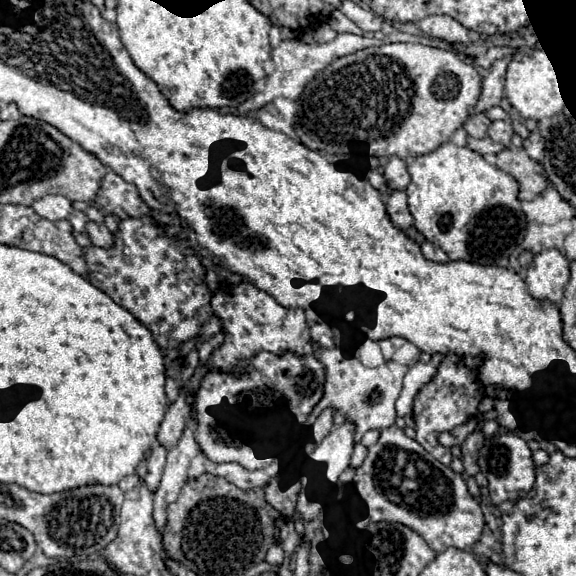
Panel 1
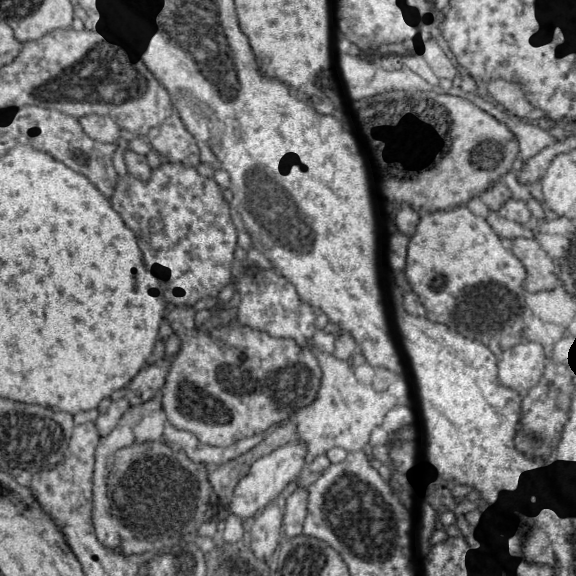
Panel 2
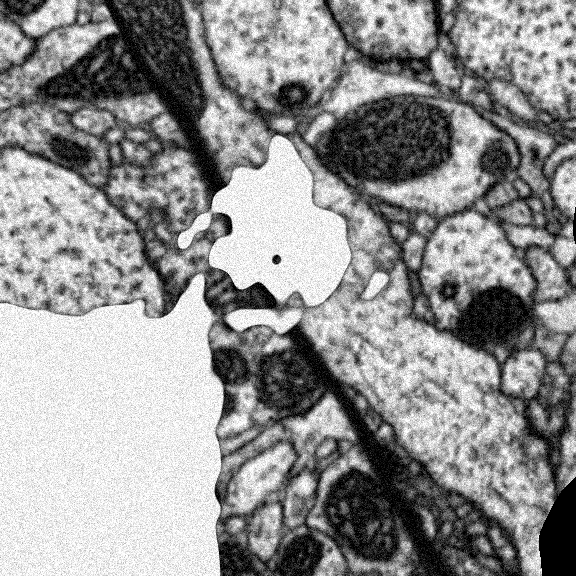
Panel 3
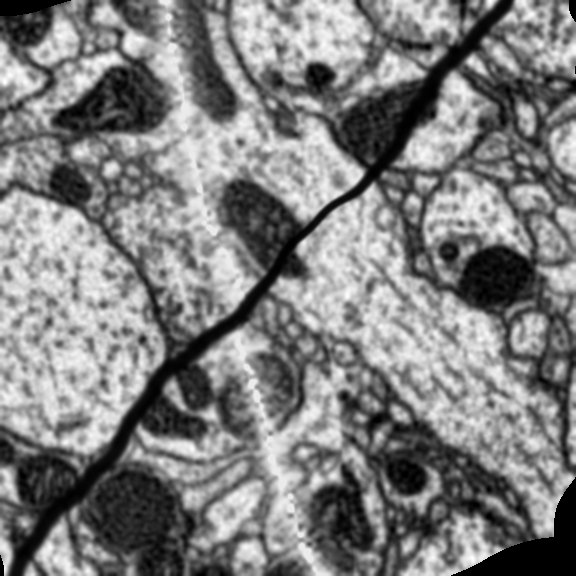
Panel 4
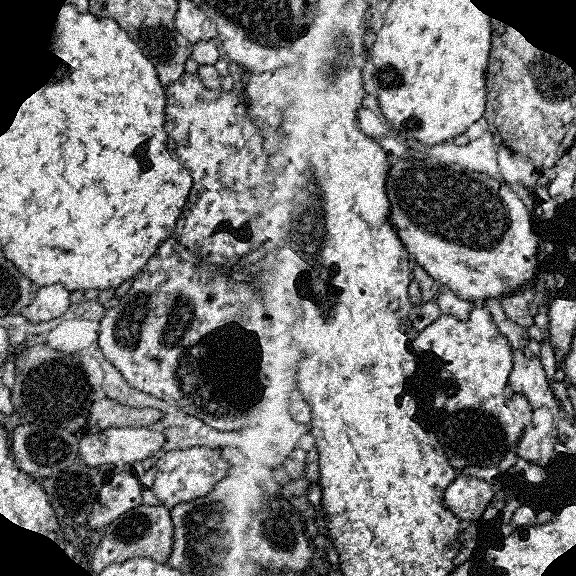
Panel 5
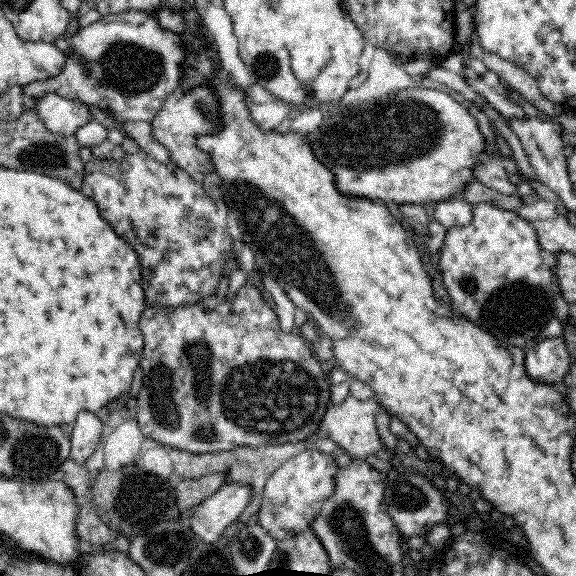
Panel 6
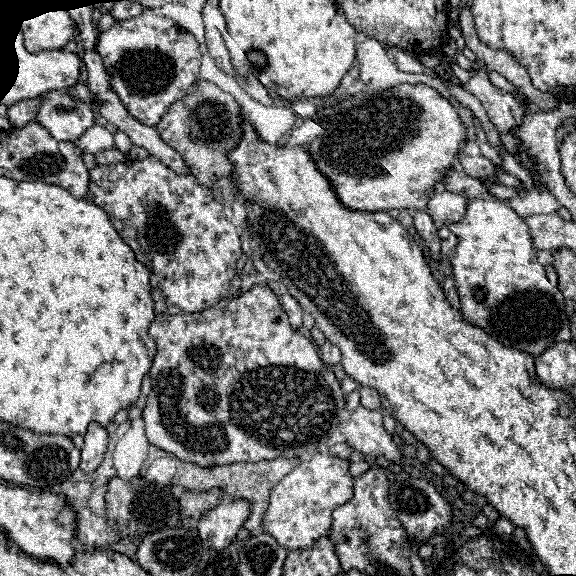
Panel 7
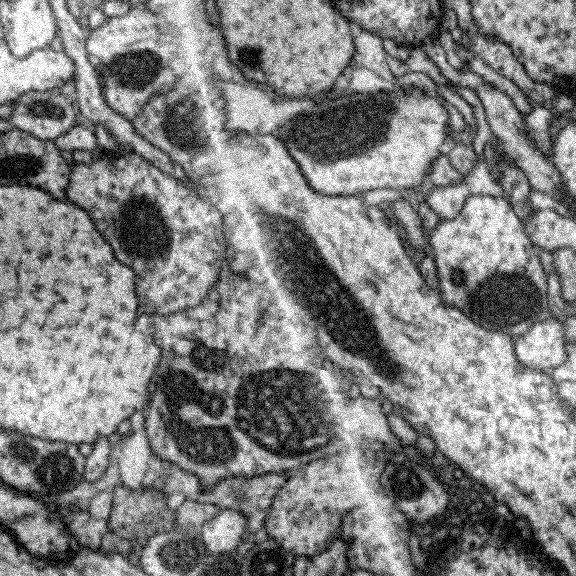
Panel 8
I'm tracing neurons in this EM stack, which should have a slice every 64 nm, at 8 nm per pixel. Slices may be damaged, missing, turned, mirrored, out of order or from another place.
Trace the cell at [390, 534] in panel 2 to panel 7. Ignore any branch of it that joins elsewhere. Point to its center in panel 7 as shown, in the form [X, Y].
[369, 536]

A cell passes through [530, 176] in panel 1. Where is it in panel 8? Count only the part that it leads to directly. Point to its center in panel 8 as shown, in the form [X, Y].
[575, 283]

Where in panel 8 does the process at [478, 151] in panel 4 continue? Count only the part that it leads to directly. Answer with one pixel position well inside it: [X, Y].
[463, 160]

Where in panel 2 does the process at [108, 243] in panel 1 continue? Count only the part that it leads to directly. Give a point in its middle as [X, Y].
[138, 166]

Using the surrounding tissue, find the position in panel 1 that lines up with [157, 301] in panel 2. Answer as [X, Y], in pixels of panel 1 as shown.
[155, 352]

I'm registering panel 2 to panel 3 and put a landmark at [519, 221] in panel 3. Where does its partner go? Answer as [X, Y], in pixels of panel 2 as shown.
[510, 216]

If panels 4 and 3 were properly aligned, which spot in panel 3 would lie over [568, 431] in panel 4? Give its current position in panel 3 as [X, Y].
[561, 468]

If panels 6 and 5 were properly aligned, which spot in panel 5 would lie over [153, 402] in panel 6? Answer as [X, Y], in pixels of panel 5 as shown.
[120, 319]

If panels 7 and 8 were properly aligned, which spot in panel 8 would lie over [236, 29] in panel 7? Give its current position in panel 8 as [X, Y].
[231, 25]

